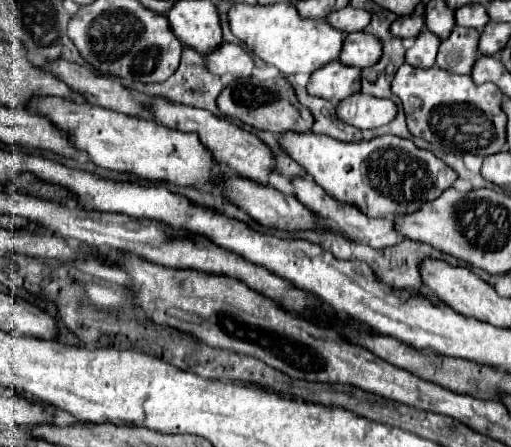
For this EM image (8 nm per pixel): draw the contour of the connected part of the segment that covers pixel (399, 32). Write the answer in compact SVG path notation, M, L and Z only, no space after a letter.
M399 16L391 26L389 32L397 38L415 38L421 32L425 20L423 16Z

